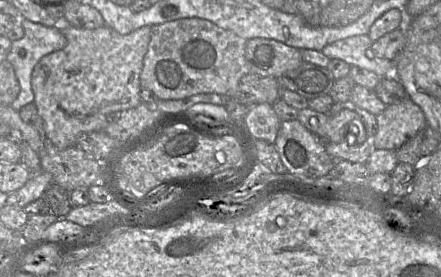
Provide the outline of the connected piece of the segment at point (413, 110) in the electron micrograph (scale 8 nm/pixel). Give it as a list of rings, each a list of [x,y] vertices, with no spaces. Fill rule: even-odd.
[[[406,96],[376,115],[372,149],[396,150],[425,125],[421,108]]]

